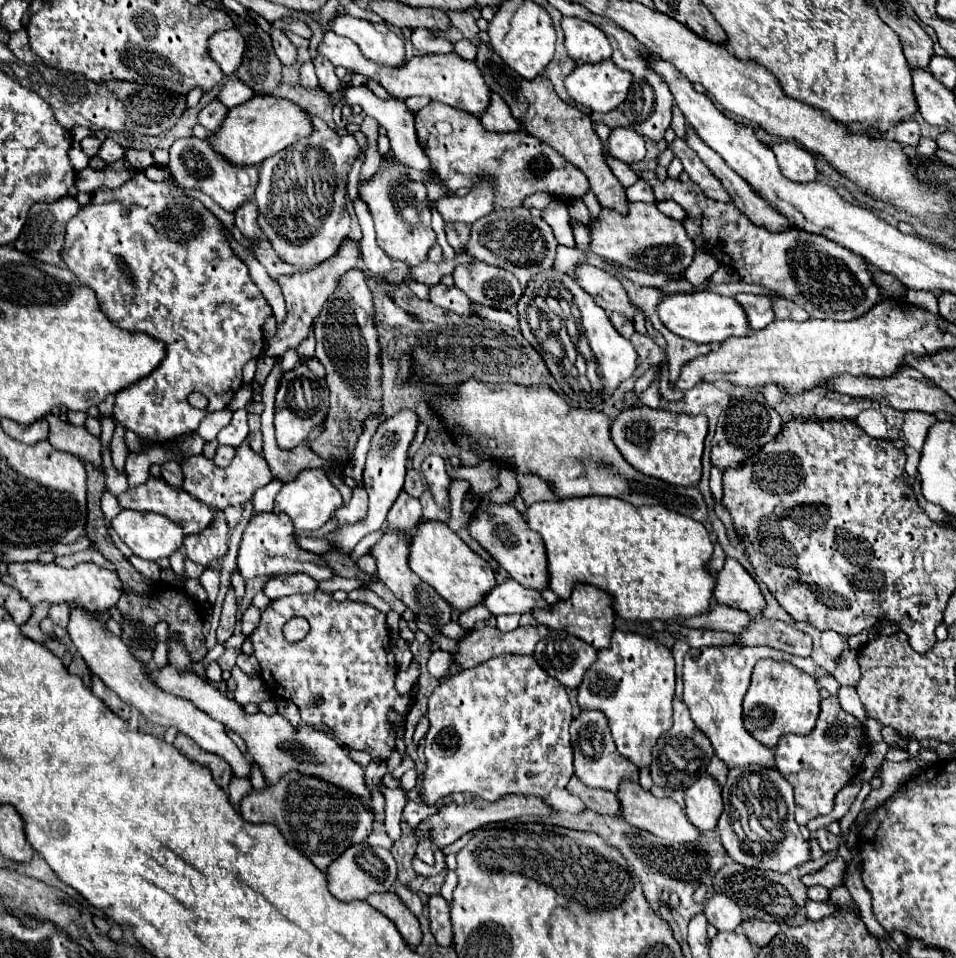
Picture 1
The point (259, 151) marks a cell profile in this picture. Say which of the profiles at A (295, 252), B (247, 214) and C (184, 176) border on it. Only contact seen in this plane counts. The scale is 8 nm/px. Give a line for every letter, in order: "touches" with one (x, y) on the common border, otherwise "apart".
A: touches (293, 143)
B: apart
C: touches (228, 158)

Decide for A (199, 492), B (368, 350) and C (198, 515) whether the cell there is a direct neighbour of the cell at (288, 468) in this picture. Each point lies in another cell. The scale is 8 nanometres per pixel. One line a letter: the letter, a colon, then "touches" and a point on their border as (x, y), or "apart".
A: touches (267, 464)
B: touches (318, 454)
C: apart

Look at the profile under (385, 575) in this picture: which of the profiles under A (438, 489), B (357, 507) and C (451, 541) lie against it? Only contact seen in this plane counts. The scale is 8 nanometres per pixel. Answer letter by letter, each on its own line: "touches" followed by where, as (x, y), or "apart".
A: apart
B: apart
C: touches (422, 580)

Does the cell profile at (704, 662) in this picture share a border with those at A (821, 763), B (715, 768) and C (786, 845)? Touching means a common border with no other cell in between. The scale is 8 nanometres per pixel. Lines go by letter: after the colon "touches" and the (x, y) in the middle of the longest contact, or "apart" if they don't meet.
A: touches (773, 758)
B: touches (722, 760)
C: touches (752, 763)

